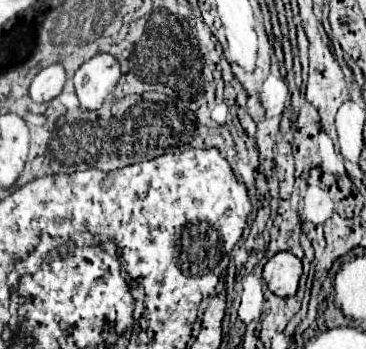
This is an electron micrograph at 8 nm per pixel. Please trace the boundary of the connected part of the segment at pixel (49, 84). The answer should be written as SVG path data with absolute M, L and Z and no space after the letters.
M52 64L44 70L40 70L34 80L32 80L32 86L29 87L30 98L36 102L36 104L44 104L44 102L50 102L54 100L62 88L66 84L66 72L62 68L62 64Z

